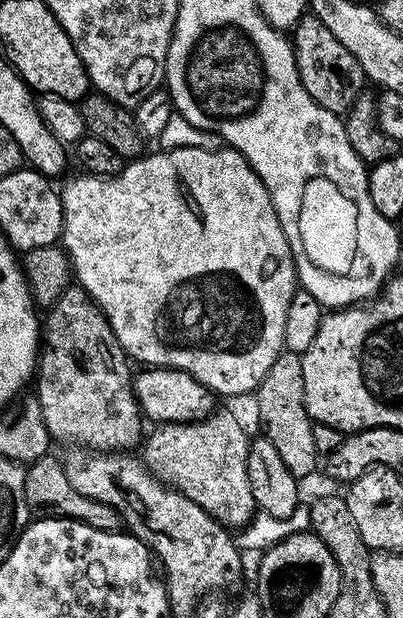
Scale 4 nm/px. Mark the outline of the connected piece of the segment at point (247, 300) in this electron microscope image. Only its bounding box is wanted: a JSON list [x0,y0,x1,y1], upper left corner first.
[61,146,297,397]

